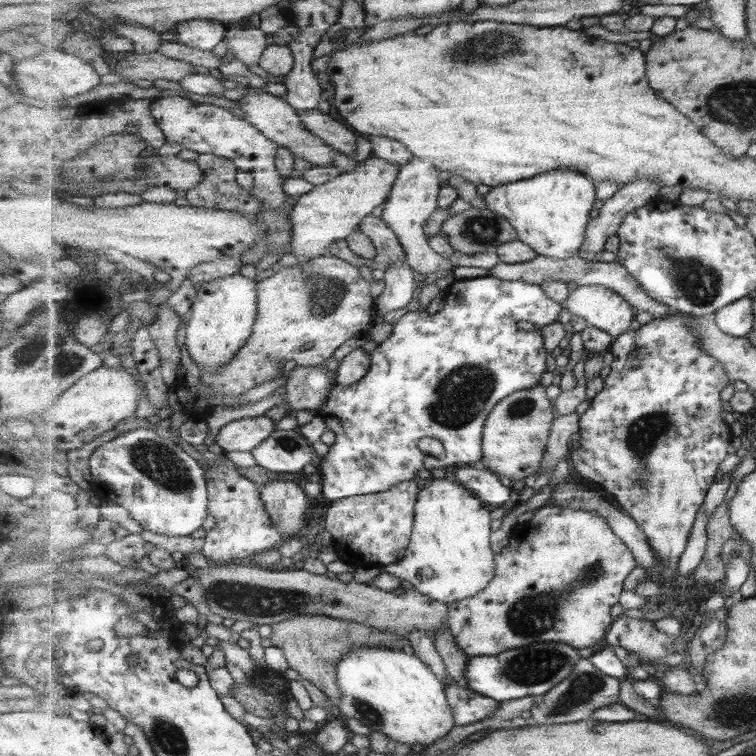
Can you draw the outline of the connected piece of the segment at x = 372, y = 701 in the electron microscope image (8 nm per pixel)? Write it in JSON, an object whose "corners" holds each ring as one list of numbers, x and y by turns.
{"corners":[[360,648,347,655,338,664,338,683,343,691,337,709,346,715,358,718,363,724,371,727,372,732,382,732,391,740,404,743,406,748,412,744,425,747,445,738,458,722,454,709,446,695,446,683,412,651,389,648]]}

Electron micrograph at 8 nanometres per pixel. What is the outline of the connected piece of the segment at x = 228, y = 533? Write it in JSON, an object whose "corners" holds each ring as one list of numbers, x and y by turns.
{"corners":[[227,459,208,460,212,465,211,470,206,471,210,492,210,514,216,519,215,527,207,532,206,543,201,552,213,565,231,565,238,560,252,560,256,552,263,552,276,548,287,540,286,534,278,529,271,520,270,514,265,510,261,498,261,488,255,482,247,479,237,472,234,462]]}

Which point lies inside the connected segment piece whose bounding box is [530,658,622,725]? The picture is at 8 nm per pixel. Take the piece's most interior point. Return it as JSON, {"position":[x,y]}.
{"position":[587,689]}

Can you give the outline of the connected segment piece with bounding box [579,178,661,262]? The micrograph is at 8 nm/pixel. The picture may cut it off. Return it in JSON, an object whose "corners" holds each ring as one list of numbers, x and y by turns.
{"corners":[[650,178,623,184,615,196,604,201,598,216,590,220,579,256,597,262,599,254,606,250,607,241,618,234,625,217,658,198,659,190,661,185]]}

